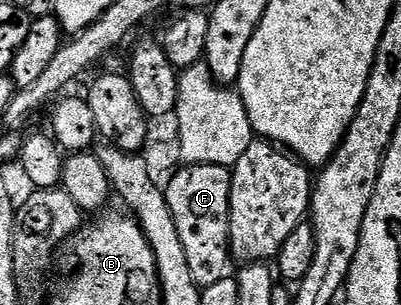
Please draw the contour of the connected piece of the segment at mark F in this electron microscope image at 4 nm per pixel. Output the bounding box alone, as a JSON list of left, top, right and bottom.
[165,163,232,289]

